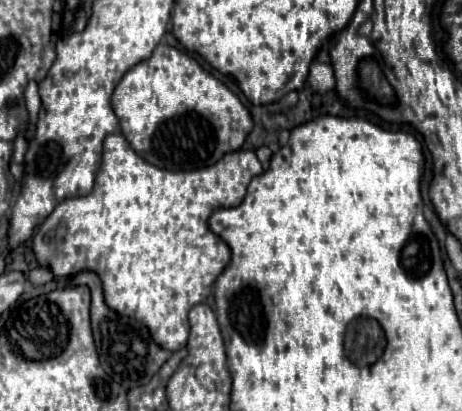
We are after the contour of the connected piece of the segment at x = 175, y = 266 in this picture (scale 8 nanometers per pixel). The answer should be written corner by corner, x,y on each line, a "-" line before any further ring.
111,133
103,143
103,161
95,177
93,191
83,197
63,199
53,209
53,213
41,223
39,231
33,237
35,257
39,265
49,265
53,269
57,283
65,283
77,271
95,271
103,281
105,301
109,307
113,307
113,311
145,323
153,339
157,339
157,345
169,351
183,349
189,337
189,309
209,297
215,279
231,261
229,245
209,229
207,219
219,207
239,205
253,175
261,173
263,167
255,151
245,149
233,151
215,165
197,171
159,169
141,159
121,133

